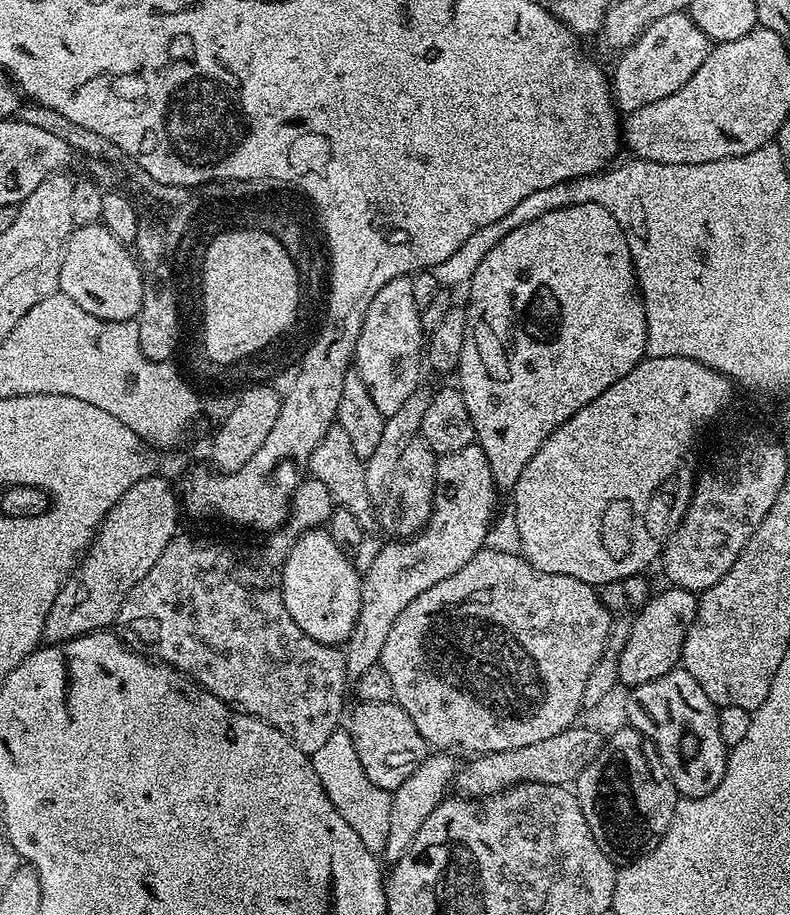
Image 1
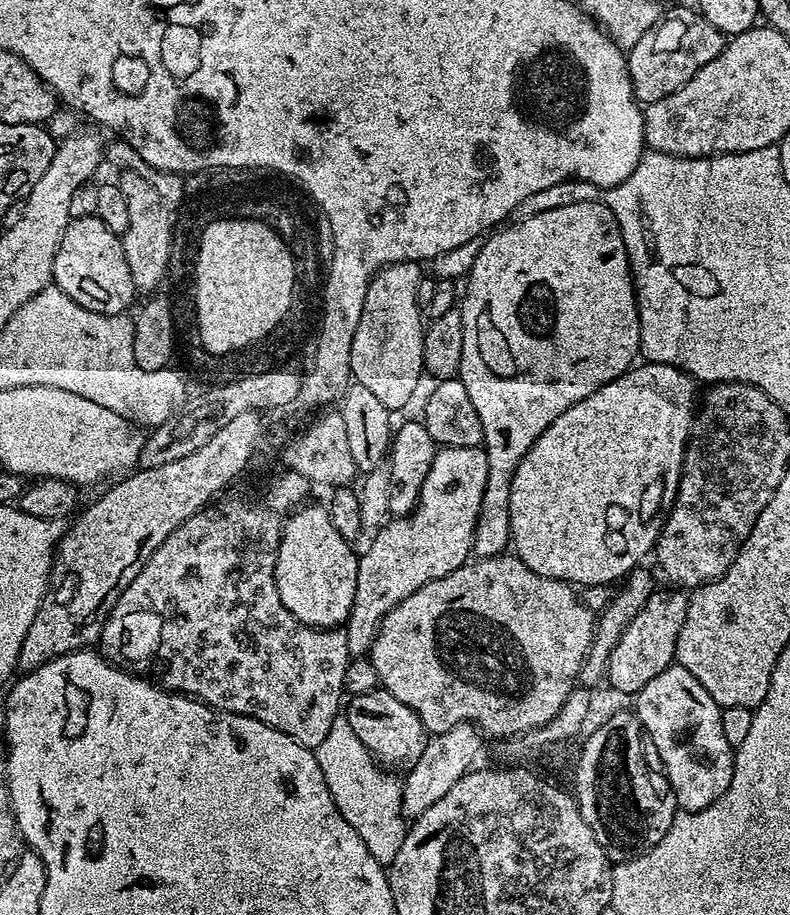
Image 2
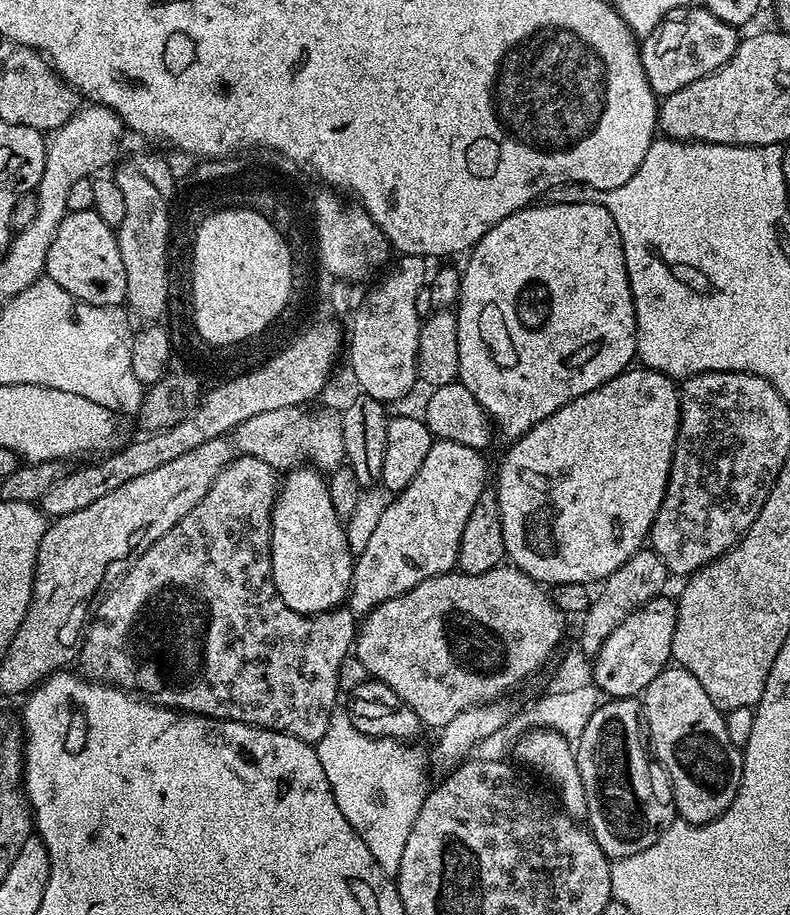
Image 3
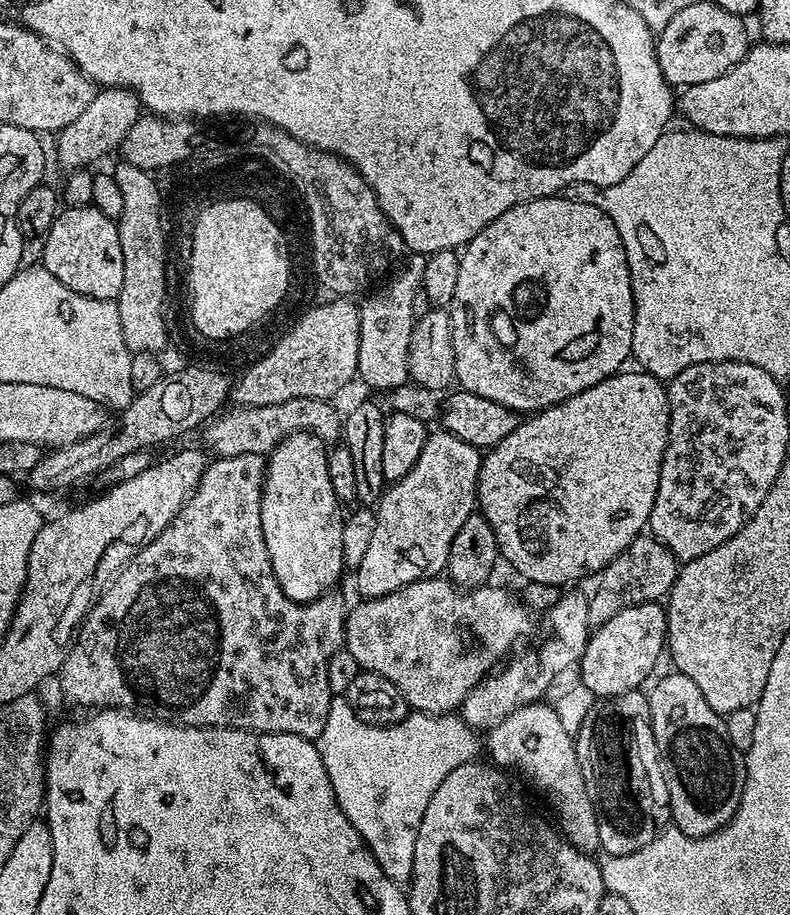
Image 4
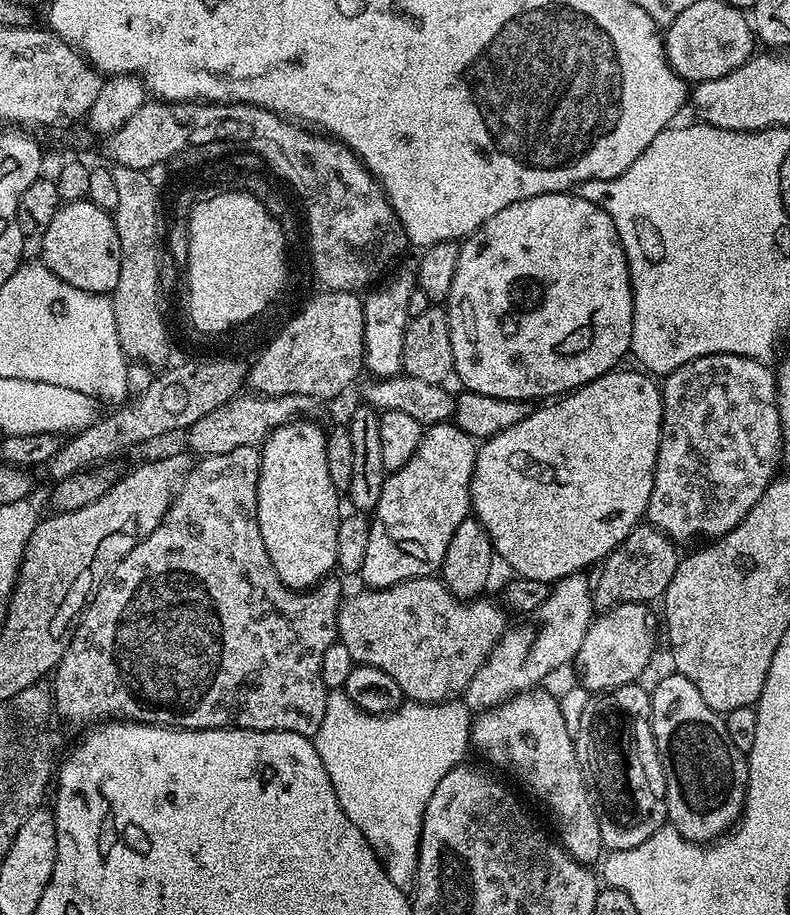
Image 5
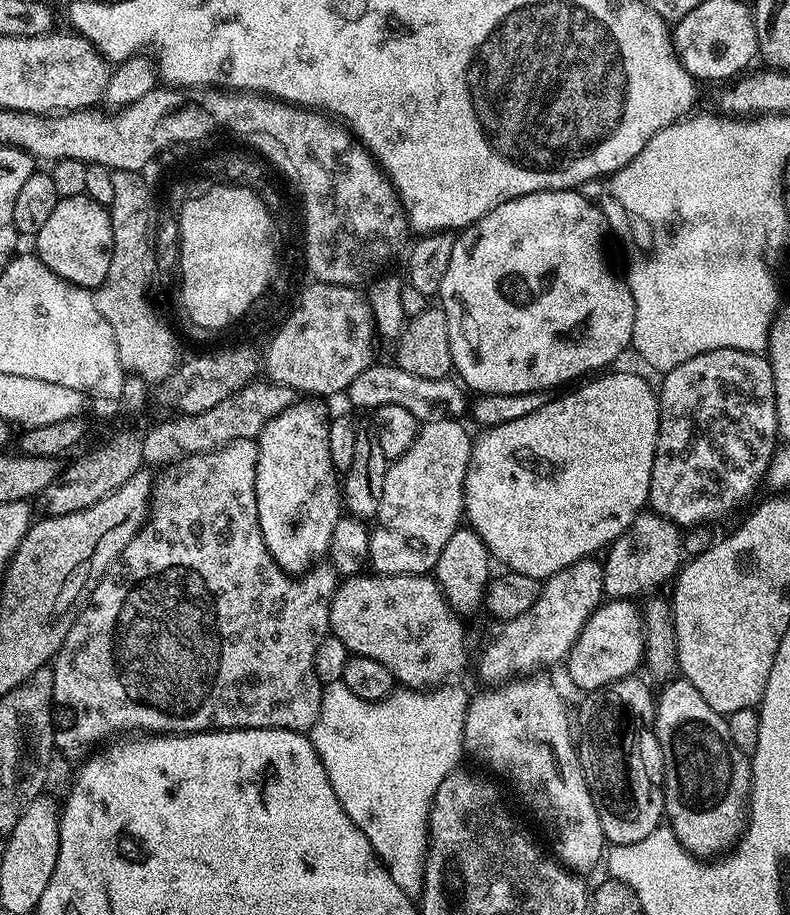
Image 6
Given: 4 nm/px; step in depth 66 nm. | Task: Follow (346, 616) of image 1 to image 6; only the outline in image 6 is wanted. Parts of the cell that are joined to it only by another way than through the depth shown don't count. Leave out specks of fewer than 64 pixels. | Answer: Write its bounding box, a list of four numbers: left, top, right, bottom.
[256,398,342,574]

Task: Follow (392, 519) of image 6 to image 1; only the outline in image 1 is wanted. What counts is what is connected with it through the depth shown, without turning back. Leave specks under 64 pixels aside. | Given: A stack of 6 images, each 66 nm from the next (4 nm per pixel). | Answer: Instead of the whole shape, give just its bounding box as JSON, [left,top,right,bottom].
[343,442,498,677]

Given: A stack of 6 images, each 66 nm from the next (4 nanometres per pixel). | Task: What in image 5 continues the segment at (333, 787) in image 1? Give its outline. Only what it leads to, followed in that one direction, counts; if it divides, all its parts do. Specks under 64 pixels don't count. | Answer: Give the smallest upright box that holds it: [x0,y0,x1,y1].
[314,690,473,890]

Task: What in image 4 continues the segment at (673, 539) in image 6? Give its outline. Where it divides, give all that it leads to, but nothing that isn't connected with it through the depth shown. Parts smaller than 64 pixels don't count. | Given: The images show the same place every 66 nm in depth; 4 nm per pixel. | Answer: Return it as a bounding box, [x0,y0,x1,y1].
[588,534,678,630]

